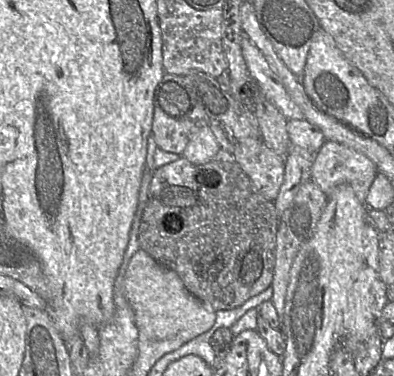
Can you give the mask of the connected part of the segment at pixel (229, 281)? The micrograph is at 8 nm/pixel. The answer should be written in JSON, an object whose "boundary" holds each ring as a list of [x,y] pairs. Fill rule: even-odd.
{"boundary":[[[222,149],[213,159],[205,164],[194,164],[185,157],[181,157],[153,171],[148,190],[148,202],[140,221],[138,241],[141,250],[145,251],[161,265],[175,271],[193,296],[206,307],[217,312],[239,307],[271,286],[274,277],[278,223],[279,216],[274,202],[266,199],[258,192],[248,175],[237,163],[232,150]]]}

